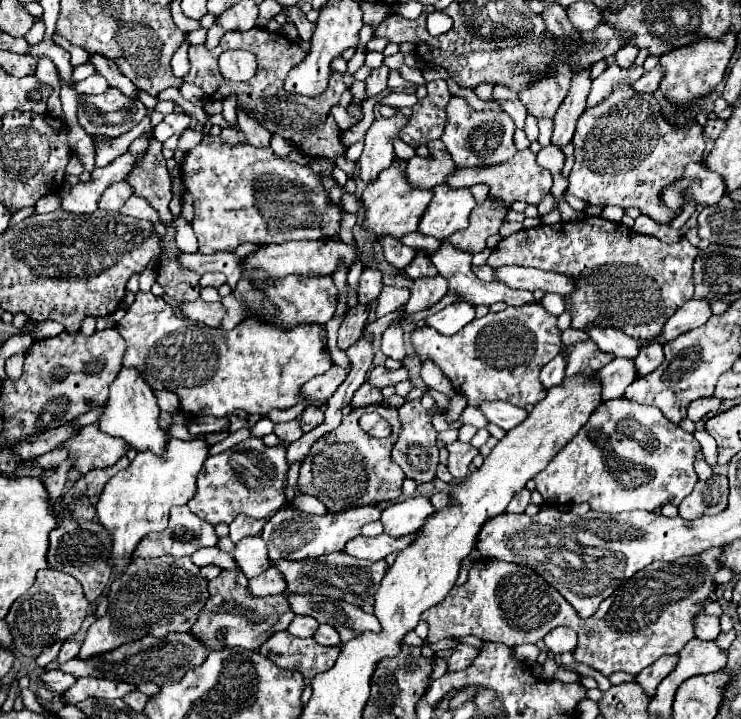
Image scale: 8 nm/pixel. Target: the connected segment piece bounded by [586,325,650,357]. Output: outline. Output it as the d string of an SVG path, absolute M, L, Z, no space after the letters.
M594 325L586 327L586 333L590 339L606 353L614 353L616 357L636 357L640 351L640 345L650 343L650 341L640 341L640 339L630 339L622 331L614 331L610 327Z

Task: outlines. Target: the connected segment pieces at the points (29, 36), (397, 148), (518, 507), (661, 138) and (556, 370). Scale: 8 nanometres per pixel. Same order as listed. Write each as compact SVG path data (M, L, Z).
M36 21L34 27L24 35L24 39L26 39L30 45L38 45L38 43L44 39L44 23L42 23L42 21Z
M400 138L394 139L393 145L396 157L404 160L409 160L413 157L413 150L415 150L415 148L410 147L408 144L404 143Z
M522 489L520 493L516 493L510 501L510 505L506 507L506 513L524 513L524 509L528 507L530 503L530 491L528 489Z
M618 83L618 87L602 103L598 103L592 109L586 109L576 123L576 135L572 139L576 163L568 177L568 193L572 193L588 205L618 205L624 209L636 207L642 215L654 219L656 223L670 225L680 215L680 211L672 211L662 203L662 191L678 179L682 179L684 167L688 163L704 165L706 141L702 139L702 133L704 127L696 121L688 123L686 127L666 121L652 93L642 95L634 91L632 83Z
M562 351L562 353L558 353L556 359L552 359L550 363L544 365L544 369L542 369L542 373L540 373L540 381L542 381L542 385L544 385L546 389L550 389L550 387L562 383L564 371L566 371L566 359L568 359L568 355Z

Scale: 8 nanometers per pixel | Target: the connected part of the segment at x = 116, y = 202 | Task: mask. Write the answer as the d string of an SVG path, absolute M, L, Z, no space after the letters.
M122 181L122 183L114 183L110 185L98 199L98 207L104 211L120 211L120 207L132 197L132 187Z

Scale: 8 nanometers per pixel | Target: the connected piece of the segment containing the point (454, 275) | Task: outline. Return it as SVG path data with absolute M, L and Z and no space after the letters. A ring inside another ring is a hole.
M442 241L440 247L438 247L434 253L430 253L430 259L432 259L432 263L436 265L438 273L440 273L442 277L446 277L448 283L450 283L450 289L448 289L448 291L460 295L460 297L462 297L466 303L470 303L470 305L482 305L482 303L484 303L484 305L492 305L492 303L496 303L496 301L504 301L506 305L522 307L522 303L540 303L540 301L534 299L534 295L532 295L530 291L510 289L510 287L506 287L504 283L498 283L498 281L494 281L494 283L484 283L484 281L480 281L480 279L470 271L470 267L472 267L472 257L472 253L458 251L454 245L450 245L450 243L446 243L446 241Z

